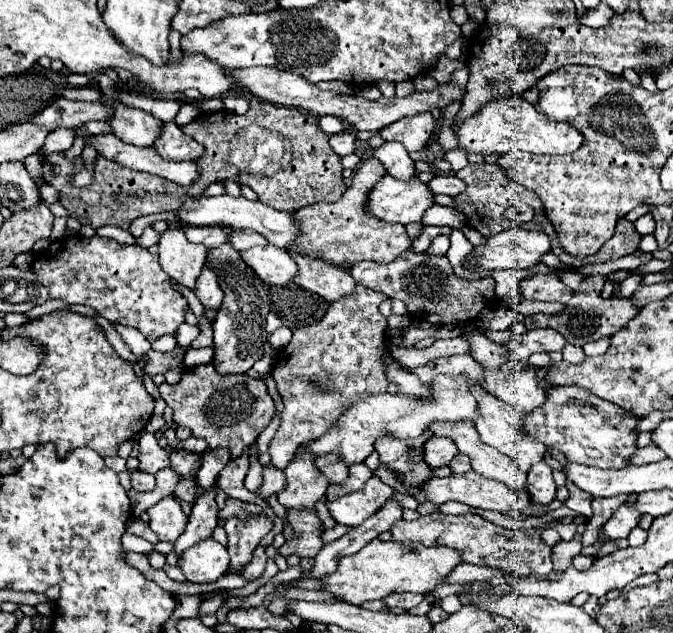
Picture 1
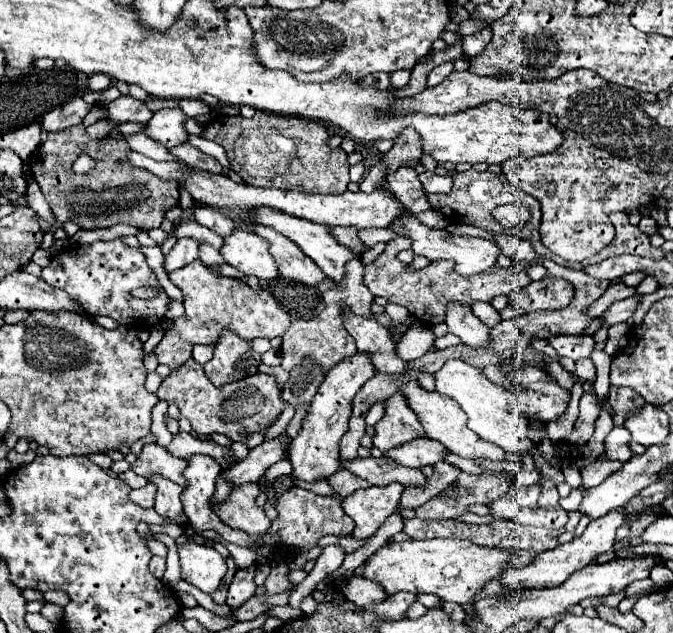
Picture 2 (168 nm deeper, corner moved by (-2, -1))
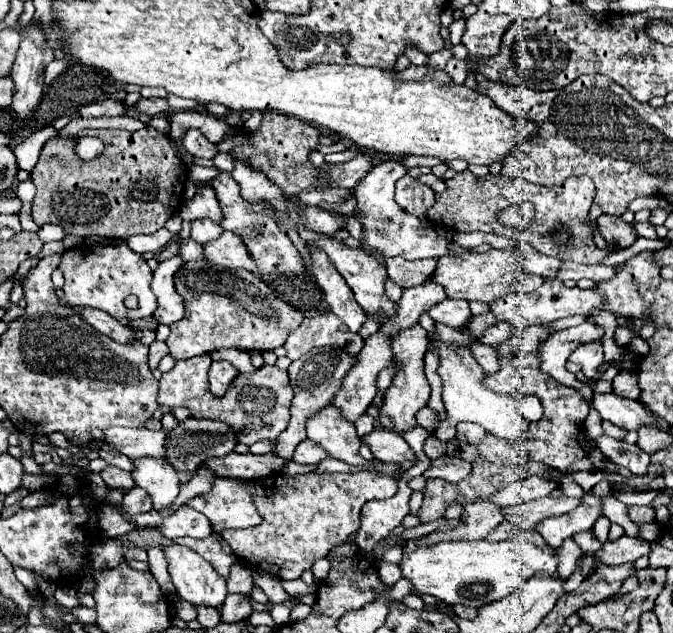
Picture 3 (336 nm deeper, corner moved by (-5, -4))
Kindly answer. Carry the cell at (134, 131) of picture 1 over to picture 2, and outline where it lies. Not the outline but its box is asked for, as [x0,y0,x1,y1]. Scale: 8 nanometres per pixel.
[145,107,189,149]

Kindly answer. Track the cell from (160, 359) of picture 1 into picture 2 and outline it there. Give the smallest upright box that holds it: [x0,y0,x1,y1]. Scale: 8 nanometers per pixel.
[155,259,291,369]

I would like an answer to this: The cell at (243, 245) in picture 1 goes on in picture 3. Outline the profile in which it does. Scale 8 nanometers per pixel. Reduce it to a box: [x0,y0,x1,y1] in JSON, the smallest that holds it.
[178,186,224,224]

